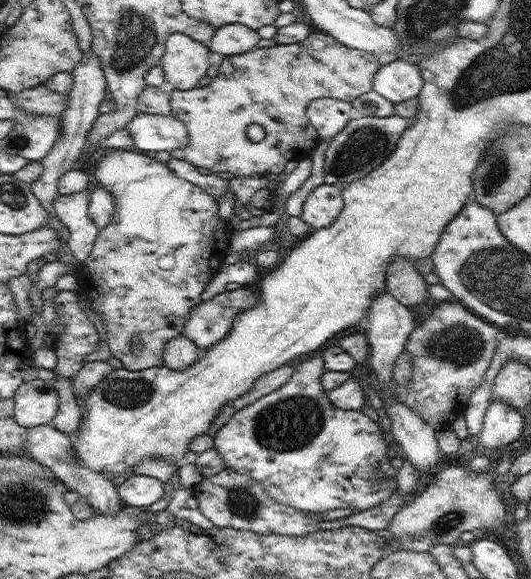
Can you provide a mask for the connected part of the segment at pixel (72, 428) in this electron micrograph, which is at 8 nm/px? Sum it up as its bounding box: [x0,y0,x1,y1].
[51,378,82,436]

